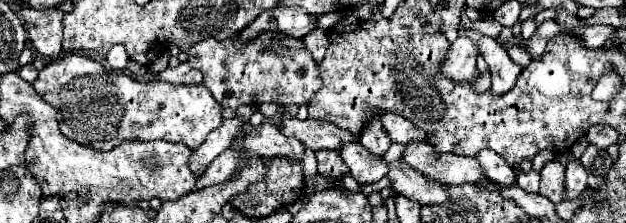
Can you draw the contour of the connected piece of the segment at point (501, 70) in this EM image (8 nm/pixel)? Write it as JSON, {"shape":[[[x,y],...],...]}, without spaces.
{"shape":[[[459,25],[459,35],[461,37],[469,37],[475,41],[479,53],[483,55],[483,59],[489,63],[489,71],[491,71],[491,77],[493,77],[493,85],[491,85],[491,91],[495,95],[505,95],[507,91],[511,91],[517,83],[517,77],[521,73],[521,67],[515,65],[505,47],[501,47],[493,37],[489,35],[483,35],[475,29],[467,29],[463,25]]]}

